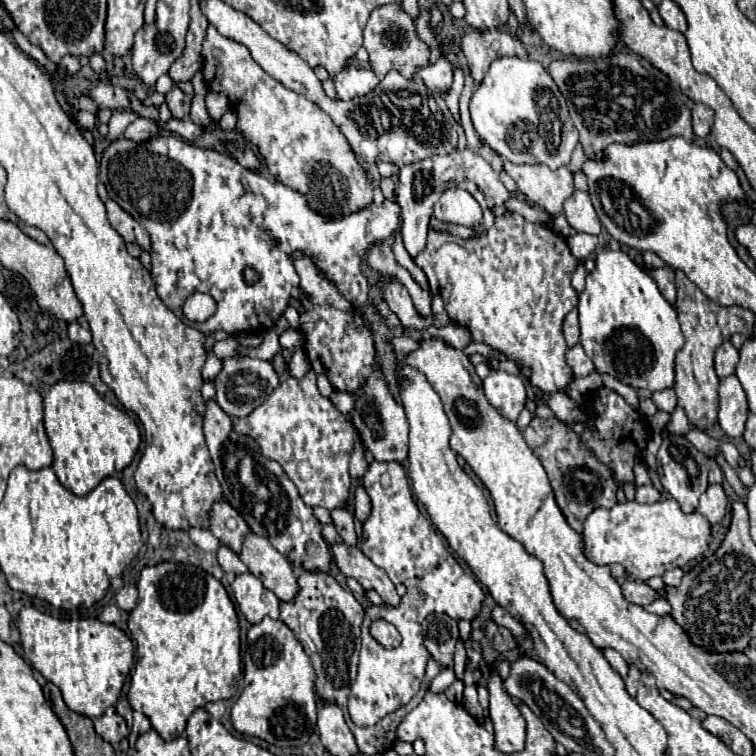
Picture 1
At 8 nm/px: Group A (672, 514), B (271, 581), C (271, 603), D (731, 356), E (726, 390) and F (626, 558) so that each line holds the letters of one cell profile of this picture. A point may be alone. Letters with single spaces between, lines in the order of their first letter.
A F
B
C
D
E

